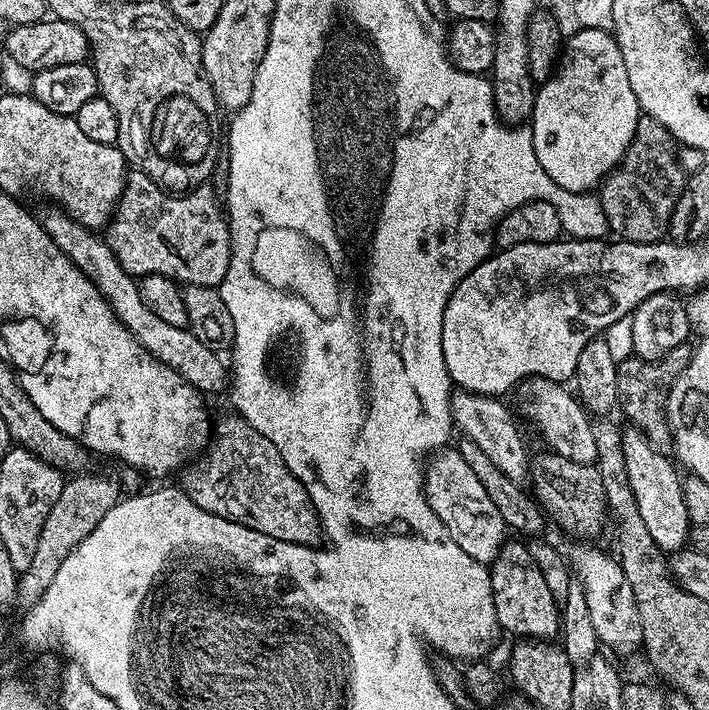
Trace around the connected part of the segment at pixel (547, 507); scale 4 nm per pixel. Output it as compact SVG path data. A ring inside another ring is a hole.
M547 454L535 461L530 472L530 484L536 487L535 499L549 517L556 519L560 528L565 528L572 538L590 538L604 528L604 518L609 515L608 503L604 497L602 478L595 466L570 462L555 454Z

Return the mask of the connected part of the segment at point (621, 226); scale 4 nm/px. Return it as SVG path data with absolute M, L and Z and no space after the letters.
M641 115L626 154L620 159L618 167L608 173L604 183L598 189L598 199L606 214L609 233L613 237L639 244L655 244L657 240L667 237L674 206L678 206L678 198L684 193L686 183L686 173L679 164L677 151L678 145L670 130L666 130L662 122Z

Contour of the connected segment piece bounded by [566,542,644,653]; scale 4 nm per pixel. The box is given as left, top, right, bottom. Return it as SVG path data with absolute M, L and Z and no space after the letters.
M586 542L573 544L576 545L572 549L567 549L566 559L577 577L584 576L582 589L599 643L616 652L639 653L644 643L642 618L638 618L638 602L634 602L634 590L630 590L630 582L626 582L626 574L622 574L619 559L612 557L611 560L606 553L590 548Z

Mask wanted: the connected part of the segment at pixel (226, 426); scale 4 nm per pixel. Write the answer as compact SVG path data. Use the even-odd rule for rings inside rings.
M238 414L219 420L203 452L179 475L181 491L202 510L238 522L267 537L294 545L319 547L323 528L308 491L286 466L280 448Z

